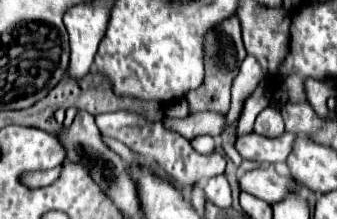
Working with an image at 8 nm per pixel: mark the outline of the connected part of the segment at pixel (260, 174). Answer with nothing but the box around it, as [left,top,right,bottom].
[238,165,296,203]

